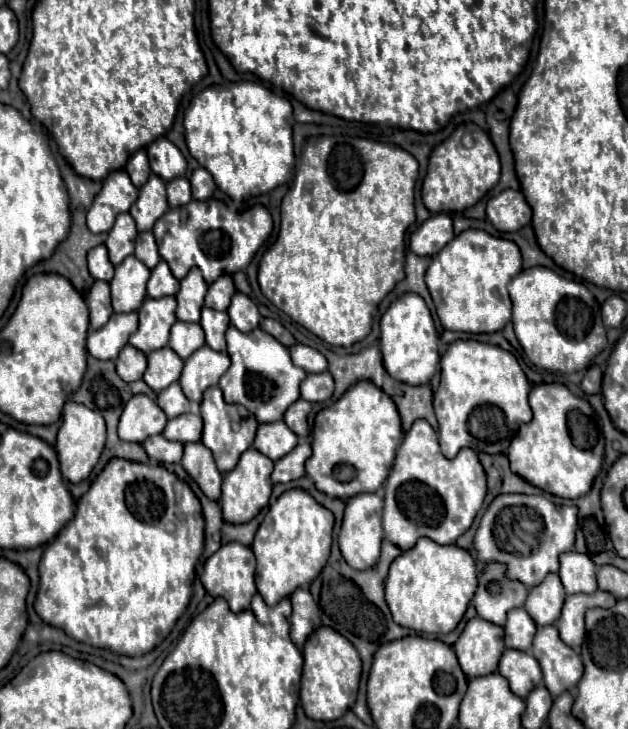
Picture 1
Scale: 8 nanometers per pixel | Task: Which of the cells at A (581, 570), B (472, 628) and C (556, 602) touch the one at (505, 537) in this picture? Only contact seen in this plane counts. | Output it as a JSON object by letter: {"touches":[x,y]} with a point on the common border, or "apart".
{"A":{"touches":[559,558]},"B":"apart","C":{"touches":[543,580]}}

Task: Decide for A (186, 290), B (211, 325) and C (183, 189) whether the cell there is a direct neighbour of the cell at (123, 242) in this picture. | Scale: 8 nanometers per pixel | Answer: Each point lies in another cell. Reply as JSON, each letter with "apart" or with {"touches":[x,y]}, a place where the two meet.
{"A":"apart","B":"apart","C":"apart"}

